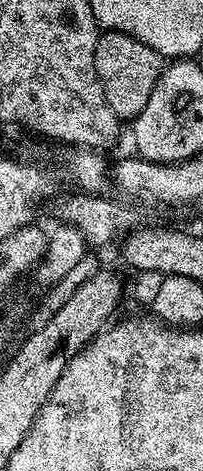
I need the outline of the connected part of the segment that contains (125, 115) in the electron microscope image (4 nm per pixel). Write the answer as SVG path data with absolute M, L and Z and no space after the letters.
M104 31L97 36L94 71L102 83L106 103L110 103L110 111L114 111L114 115L120 118L121 122L135 121L142 107L150 103L150 91L154 91L165 64L165 58L161 57L158 51L154 51L154 47L146 47L146 43L130 35Z

